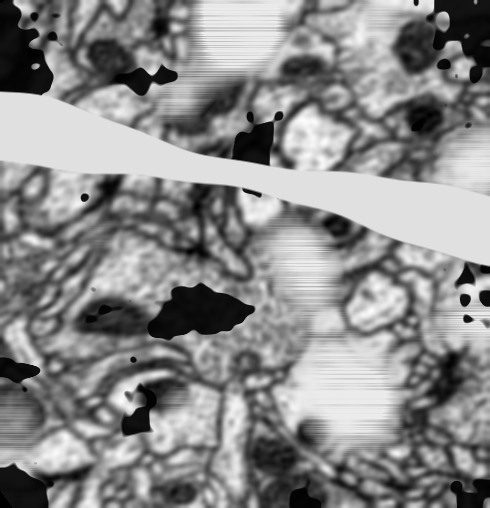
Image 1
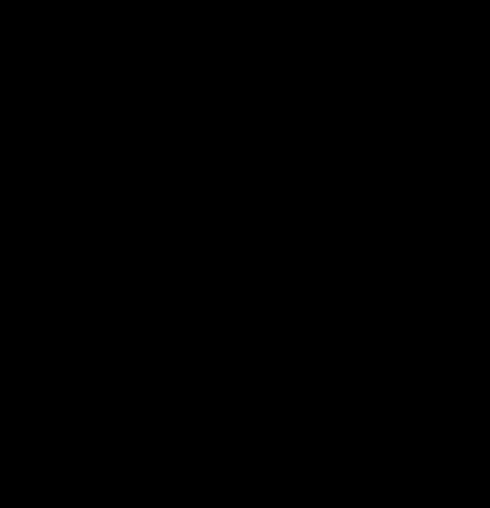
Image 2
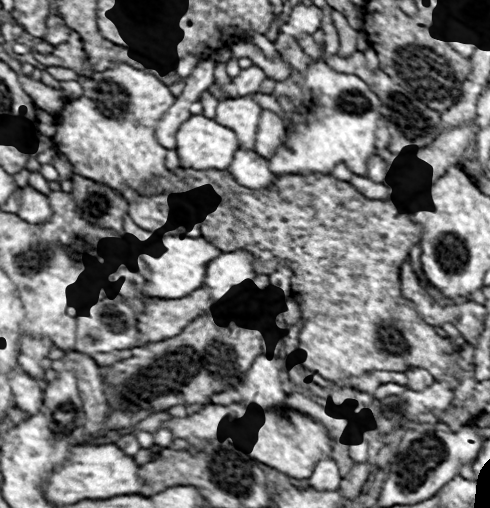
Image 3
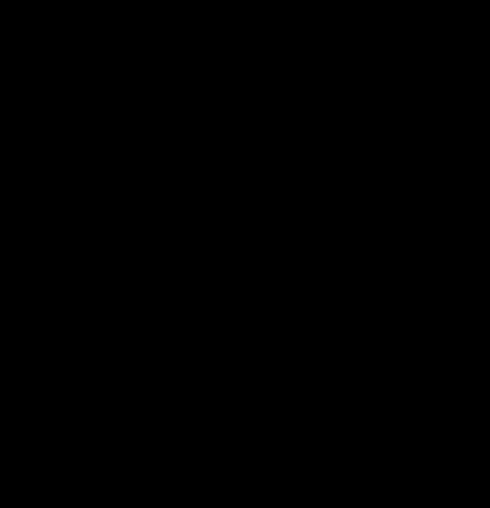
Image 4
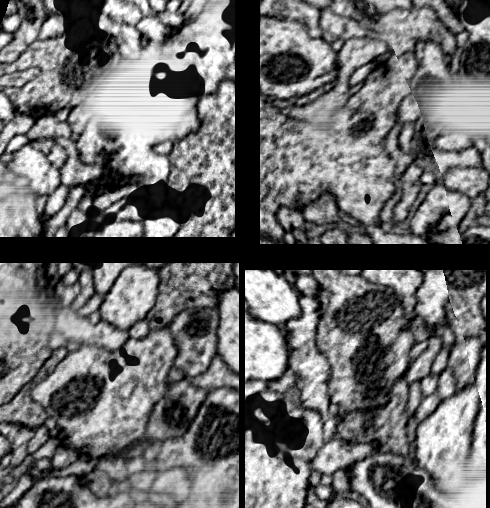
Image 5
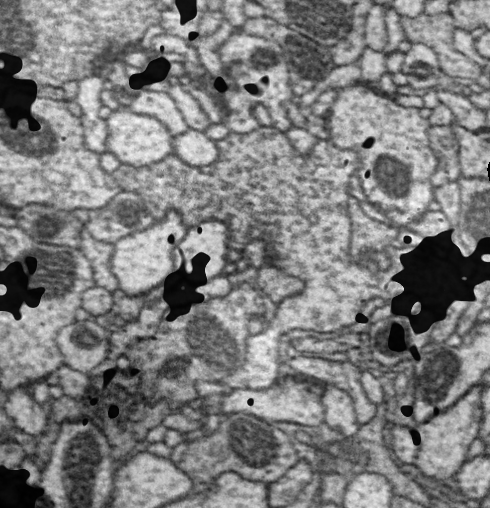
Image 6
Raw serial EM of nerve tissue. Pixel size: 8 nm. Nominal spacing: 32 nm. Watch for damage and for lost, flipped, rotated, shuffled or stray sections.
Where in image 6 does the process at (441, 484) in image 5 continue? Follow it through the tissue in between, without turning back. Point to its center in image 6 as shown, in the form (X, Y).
(145, 484)

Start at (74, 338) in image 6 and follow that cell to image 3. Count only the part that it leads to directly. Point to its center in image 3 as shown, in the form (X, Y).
(107, 326)

